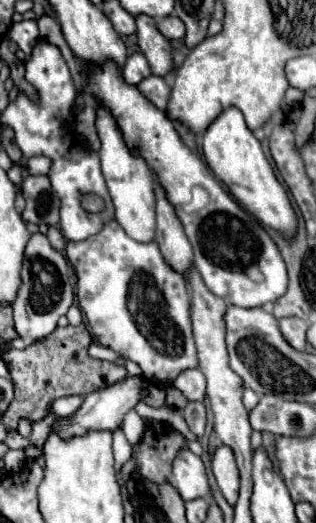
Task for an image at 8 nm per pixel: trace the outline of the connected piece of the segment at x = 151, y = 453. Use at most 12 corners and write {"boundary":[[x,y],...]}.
{"boundary":[[146,422],[136,464],[164,482],[186,440],[162,422]]}

